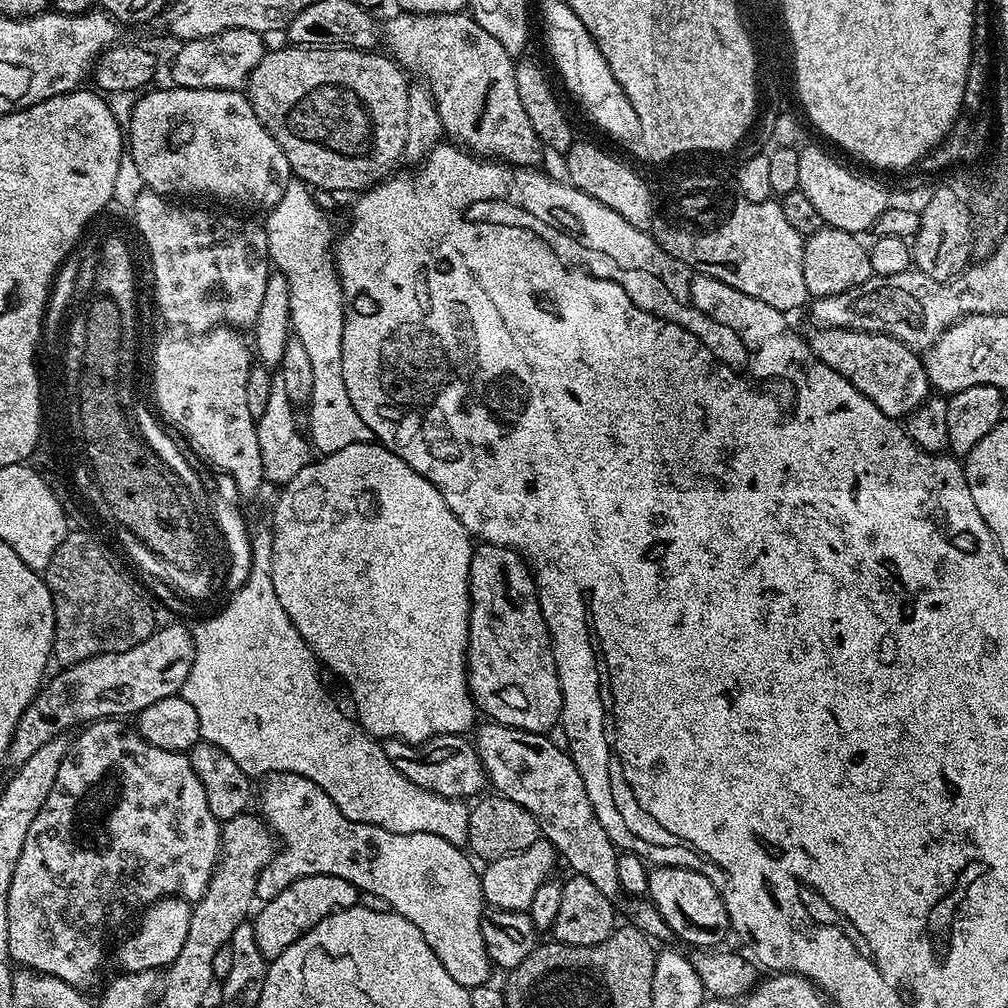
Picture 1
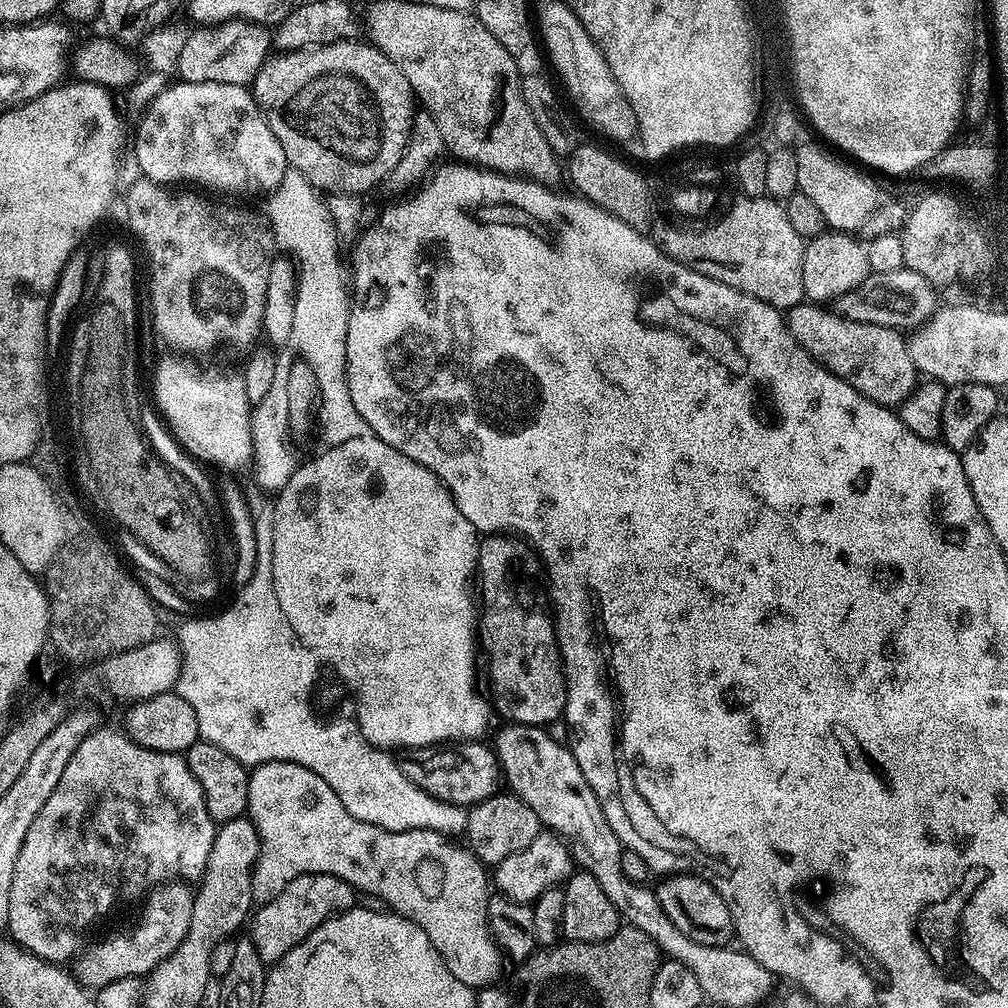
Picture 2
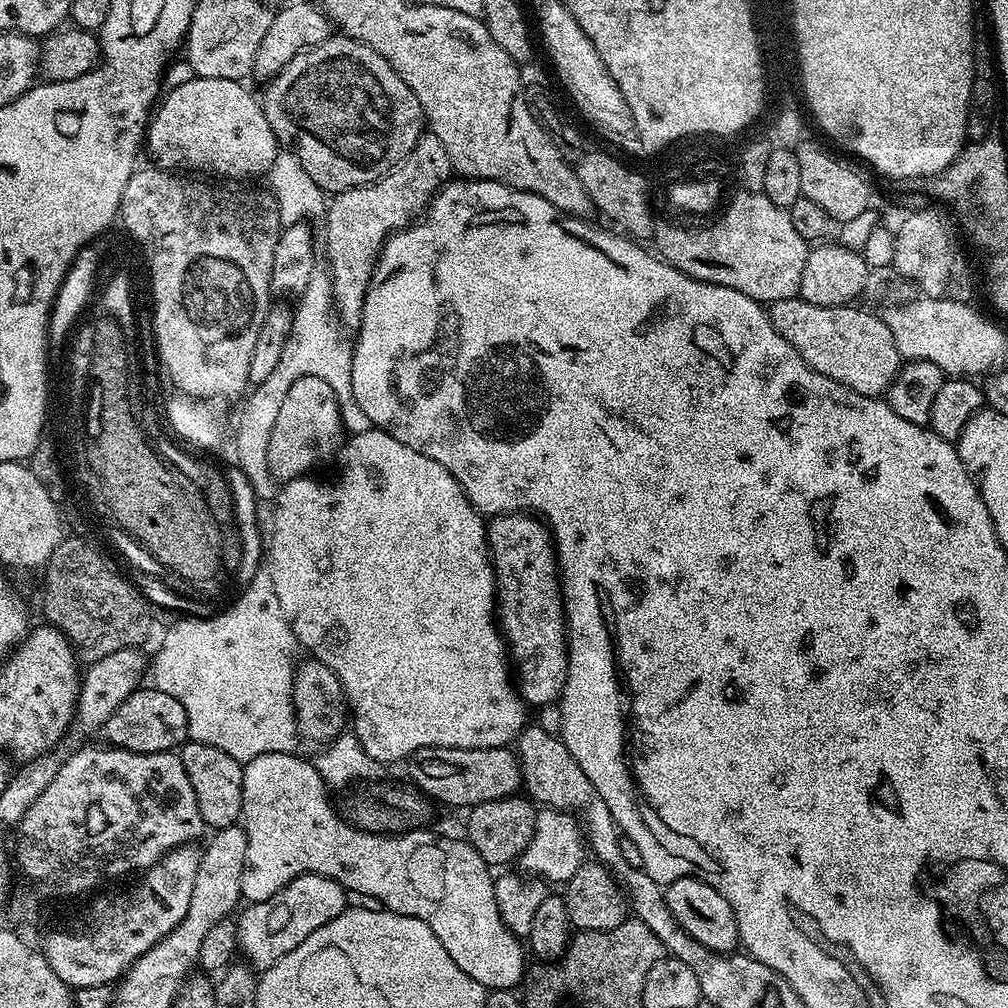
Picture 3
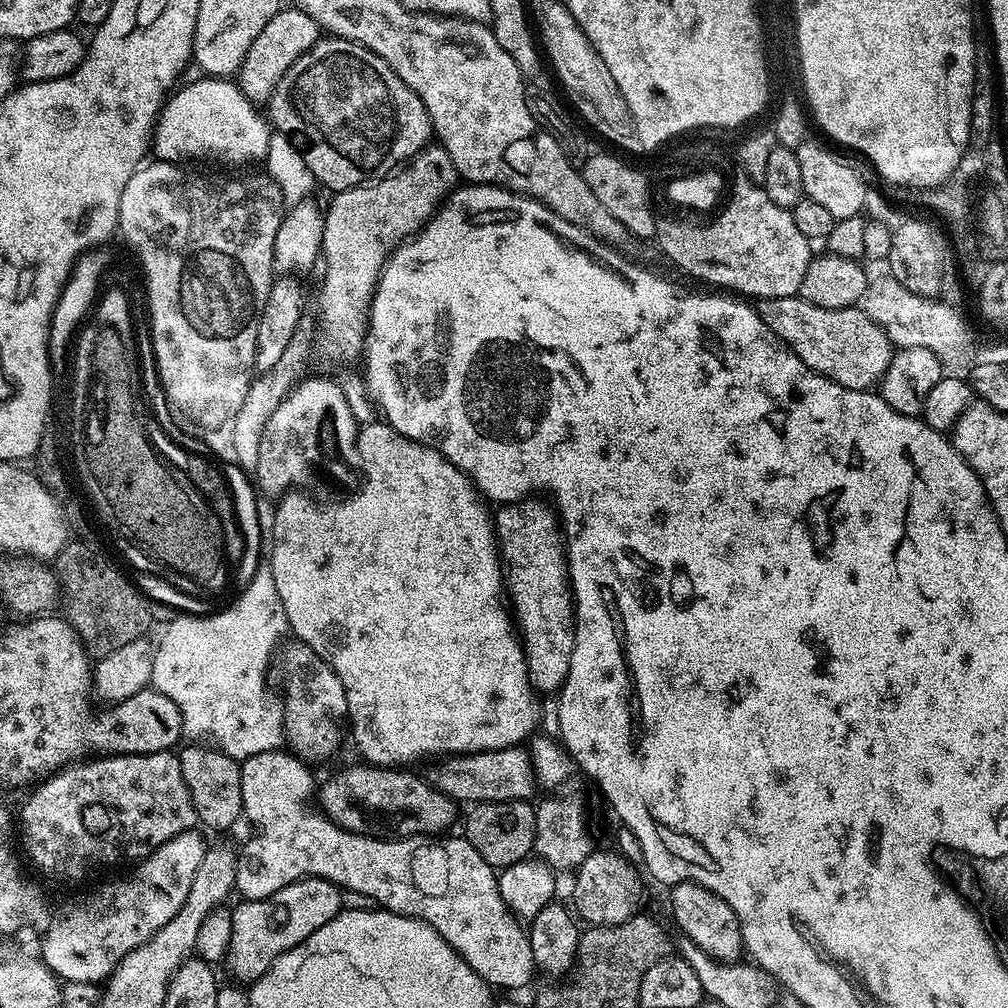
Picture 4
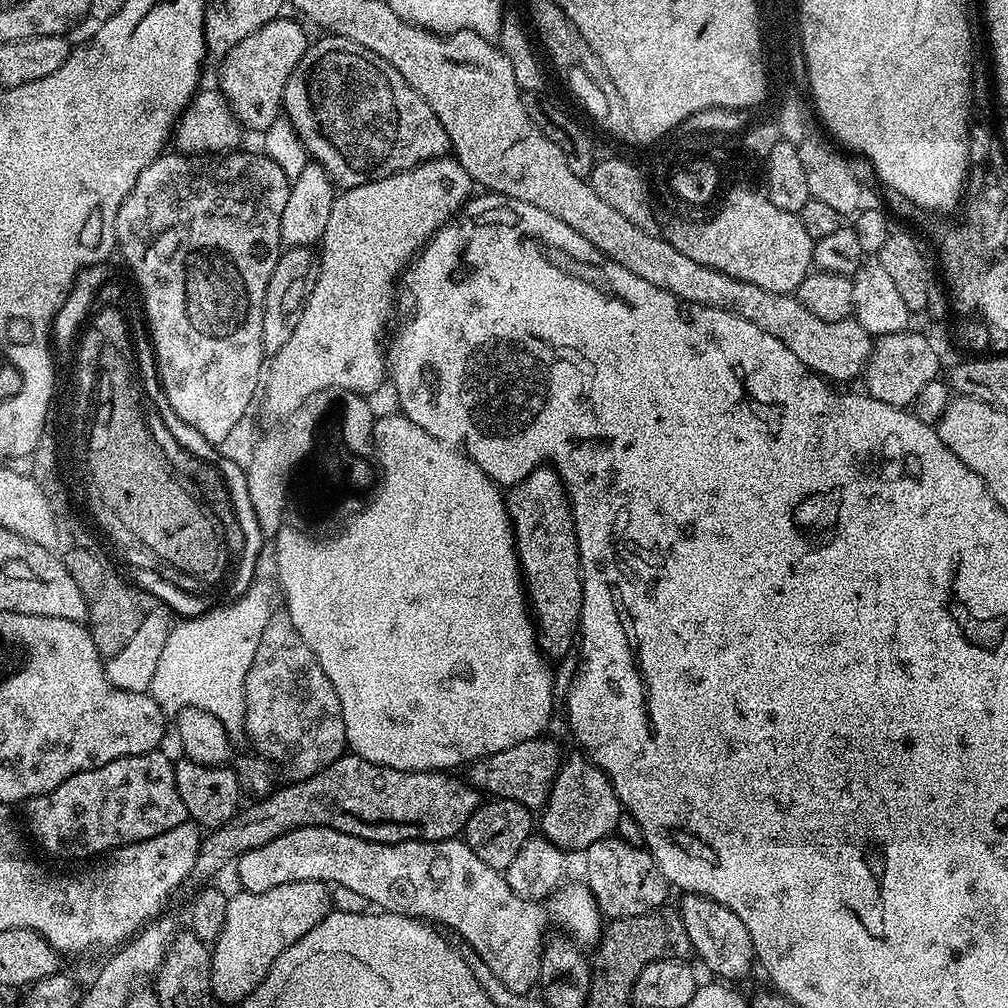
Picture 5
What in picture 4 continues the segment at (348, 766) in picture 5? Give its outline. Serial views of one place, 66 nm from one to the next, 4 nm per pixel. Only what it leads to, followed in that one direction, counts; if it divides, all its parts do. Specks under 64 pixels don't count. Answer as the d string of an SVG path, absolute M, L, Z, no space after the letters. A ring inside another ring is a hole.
M359 762L353 768L344 768L337 776L332 776L324 785L319 785L319 811L333 820L340 828L348 832L357 832L363 836L378 836L381 838L403 838L406 836L430 836L444 834L456 820L457 801L439 792L428 783L423 775L415 776L412 770L401 770L396 766L377 766L367 762Z

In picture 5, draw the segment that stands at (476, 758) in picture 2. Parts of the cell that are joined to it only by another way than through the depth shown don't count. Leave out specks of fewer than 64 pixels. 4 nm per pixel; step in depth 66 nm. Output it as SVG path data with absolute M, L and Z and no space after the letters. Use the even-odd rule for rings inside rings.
M537 738L518 742L518 746L510 746L498 754L483 756L467 769L466 779L481 793L497 800L513 800L529 810L543 809L547 804L556 776L560 773L562 755L560 748L552 740Z

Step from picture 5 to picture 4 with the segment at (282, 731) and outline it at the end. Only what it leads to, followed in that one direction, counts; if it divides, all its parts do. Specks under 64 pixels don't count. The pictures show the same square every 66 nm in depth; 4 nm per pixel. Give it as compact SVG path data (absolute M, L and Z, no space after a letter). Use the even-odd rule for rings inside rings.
M285 639L279 645L278 656L279 654L280 680L284 683L283 739L292 755L301 760L324 760L327 756L334 755L339 750L340 743L346 740L346 690L342 682L338 682L338 674L334 674L331 666L301 640Z

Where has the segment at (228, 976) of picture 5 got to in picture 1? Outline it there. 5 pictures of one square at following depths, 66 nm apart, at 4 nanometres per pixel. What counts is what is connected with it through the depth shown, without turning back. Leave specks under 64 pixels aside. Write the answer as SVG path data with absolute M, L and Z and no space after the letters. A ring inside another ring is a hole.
M333 876L298 878L293 884L286 886L282 894L267 901L261 907L264 909L260 913L259 911L255 913L257 916L256 920L254 916L254 927L258 950L262 950L262 954L269 962L277 960L291 944L298 942L298 938L302 938L310 929L318 926L322 918L326 918L334 911L341 912L347 908L355 908L357 904L358 890L350 882L346 882L346 878Z

